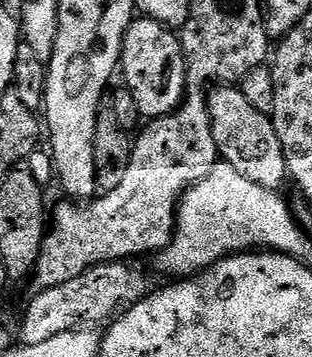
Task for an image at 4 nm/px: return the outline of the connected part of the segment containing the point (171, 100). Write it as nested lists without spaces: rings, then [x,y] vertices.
[[[147,18],[133,19],[122,42],[119,71],[124,72],[123,87],[134,98],[141,117],[157,120],[179,108],[188,86],[188,66],[184,63],[184,48],[175,31]]]

